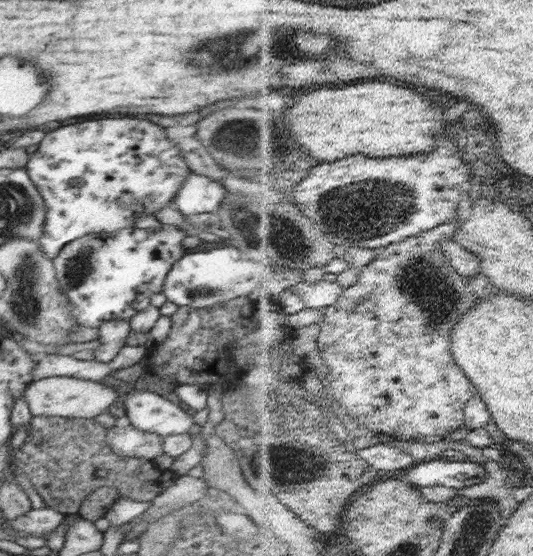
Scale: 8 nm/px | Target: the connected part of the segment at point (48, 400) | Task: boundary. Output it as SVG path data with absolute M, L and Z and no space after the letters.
M51 376L33 381L24 392L24 401L32 416L94 419L99 414L108 412L117 394L113 387L103 385L101 381L83 380L73 376Z

